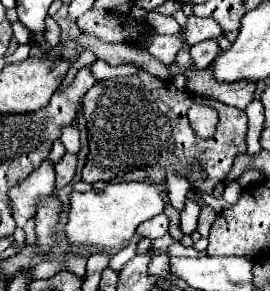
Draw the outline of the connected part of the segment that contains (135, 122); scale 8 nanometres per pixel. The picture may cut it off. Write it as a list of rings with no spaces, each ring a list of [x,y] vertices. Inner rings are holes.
[[[146,71],[94,83],[82,97],[82,111],[88,123],[90,141],[90,153],[82,169],[82,181],[86,183],[110,181],[128,171],[156,163],[164,169],[170,167],[174,171],[186,171],[194,161],[200,161],[208,179],[202,181],[198,173],[192,173],[192,187],[200,189],[204,195],[212,195],[214,187],[224,183],[232,171],[234,157],[246,153],[248,117],[244,109],[234,109],[216,99],[176,89],[170,81],[162,81]],[[192,103],[208,105],[218,111],[220,121],[214,137],[202,139],[192,131],[186,115]]]

